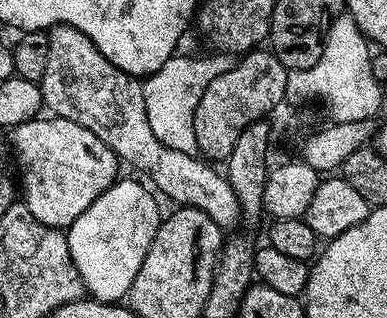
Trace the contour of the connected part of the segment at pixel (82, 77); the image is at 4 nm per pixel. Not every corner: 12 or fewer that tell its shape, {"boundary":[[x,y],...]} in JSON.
{"boundary":[[75,28],[48,35],[50,115],[95,132],[178,207],[240,223],[224,173],[153,135],[134,75]]}

